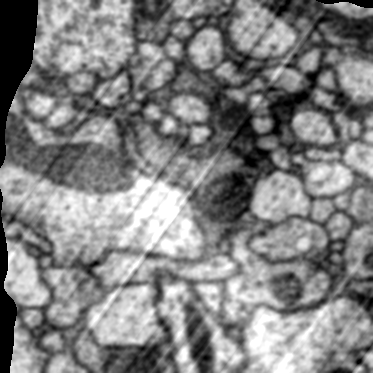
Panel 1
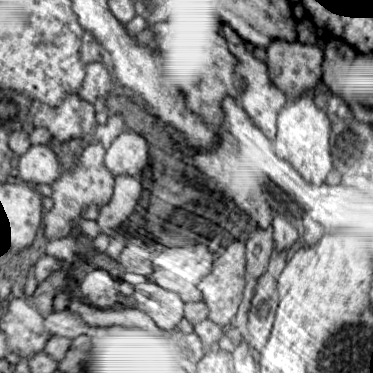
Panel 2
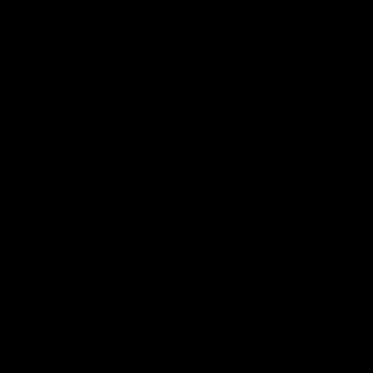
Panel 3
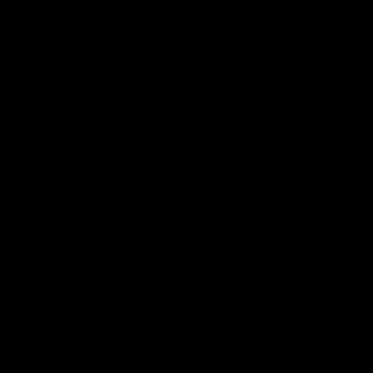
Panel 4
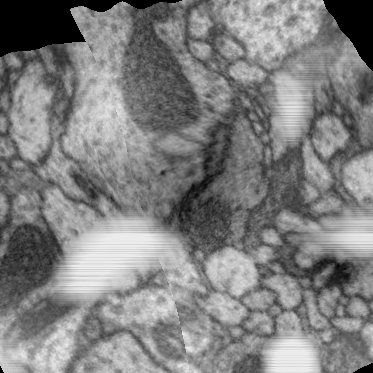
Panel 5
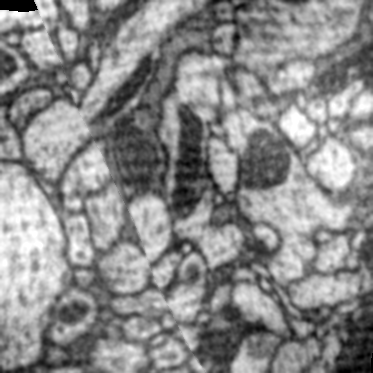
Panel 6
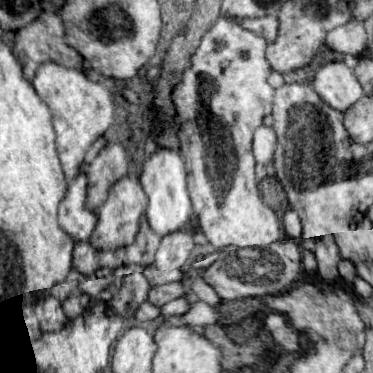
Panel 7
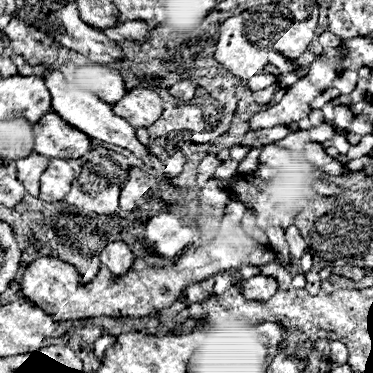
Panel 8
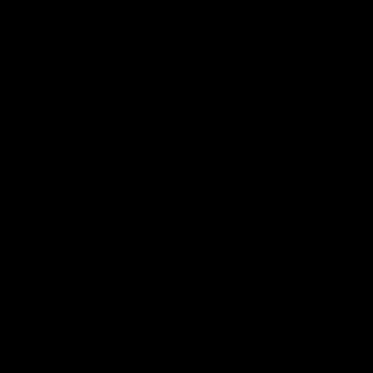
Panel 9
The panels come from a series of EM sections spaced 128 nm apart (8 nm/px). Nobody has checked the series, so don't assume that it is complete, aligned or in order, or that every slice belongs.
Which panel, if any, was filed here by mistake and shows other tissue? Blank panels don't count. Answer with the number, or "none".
8

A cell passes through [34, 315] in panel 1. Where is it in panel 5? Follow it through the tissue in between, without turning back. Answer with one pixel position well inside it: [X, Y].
[5, 150]

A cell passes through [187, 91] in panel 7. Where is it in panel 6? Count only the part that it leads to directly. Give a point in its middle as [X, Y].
[192, 197]

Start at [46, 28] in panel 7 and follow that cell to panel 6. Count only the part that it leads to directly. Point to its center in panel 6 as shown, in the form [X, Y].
[34, 100]

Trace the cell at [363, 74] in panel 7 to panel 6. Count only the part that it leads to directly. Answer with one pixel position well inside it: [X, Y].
[317, 109]

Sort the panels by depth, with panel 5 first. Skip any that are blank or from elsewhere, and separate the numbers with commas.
5, 1, 2, 6, 7

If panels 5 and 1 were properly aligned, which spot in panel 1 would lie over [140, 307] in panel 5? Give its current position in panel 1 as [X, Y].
[236, 290]

